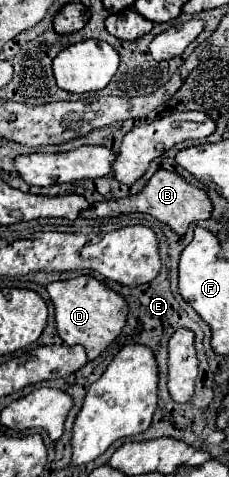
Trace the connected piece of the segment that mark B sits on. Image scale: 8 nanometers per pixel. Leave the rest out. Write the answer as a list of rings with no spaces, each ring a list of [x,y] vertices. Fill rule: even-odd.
[[[157,169],[155,175],[145,183],[143,191],[137,195],[129,195],[123,199],[109,199],[109,201],[101,201],[101,203],[93,203],[89,209],[81,211],[81,217],[85,219],[95,219],[95,217],[113,217],[119,213],[149,213],[151,217],[159,219],[161,223],[169,225],[175,233],[185,235],[187,227],[193,221],[201,221],[201,219],[209,219],[211,215],[211,201],[207,197],[207,193],[199,187],[189,185],[183,177],[179,177],[173,171],[165,171],[165,169]]]

